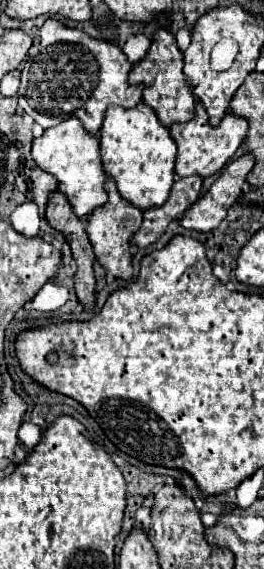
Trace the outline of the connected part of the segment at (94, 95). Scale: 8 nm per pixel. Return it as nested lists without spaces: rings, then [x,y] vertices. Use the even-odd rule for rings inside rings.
[[[47,19],[41,27],[39,55],[31,59],[27,71],[21,71],[19,105],[43,129],[77,117],[89,135],[99,135],[109,105],[131,109],[141,103],[141,87],[127,83],[131,67],[117,45],[93,39],[79,29],[69,29],[61,21]]]

